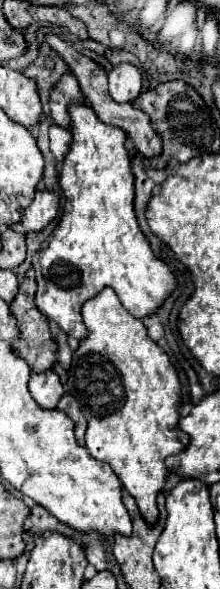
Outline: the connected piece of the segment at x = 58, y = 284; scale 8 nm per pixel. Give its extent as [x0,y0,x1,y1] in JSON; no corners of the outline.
[32,105,178,341]

